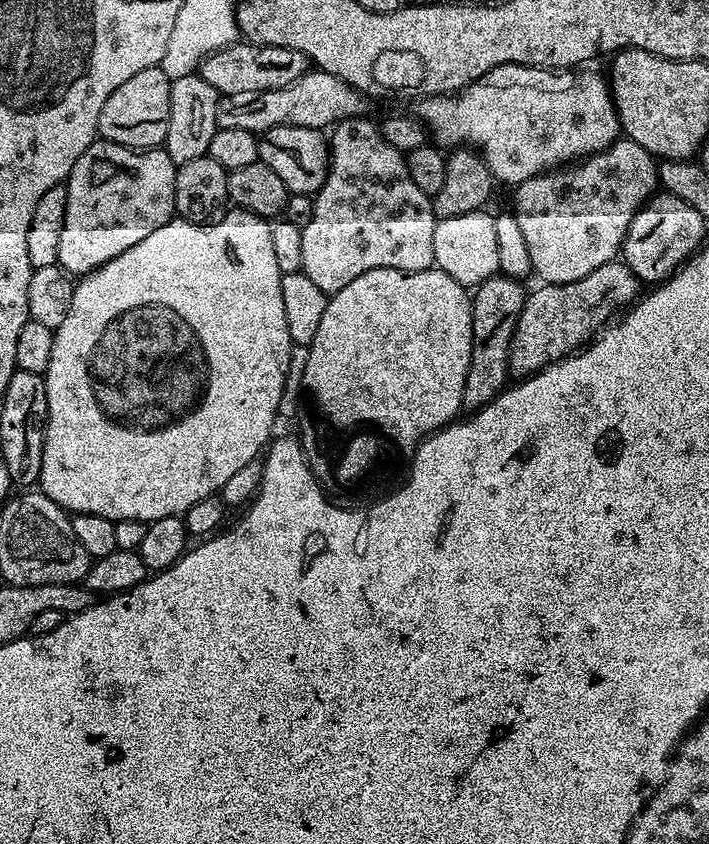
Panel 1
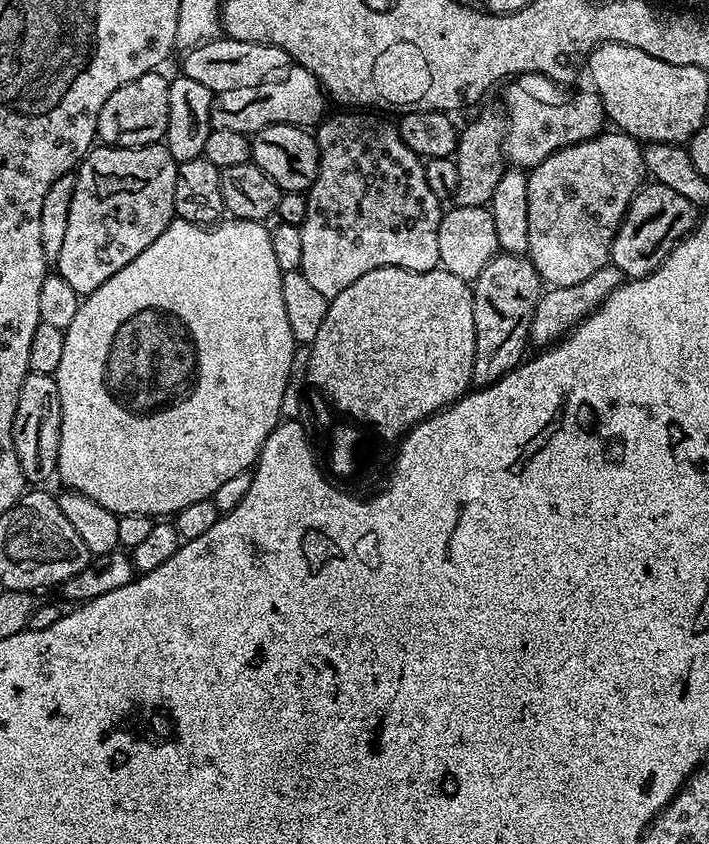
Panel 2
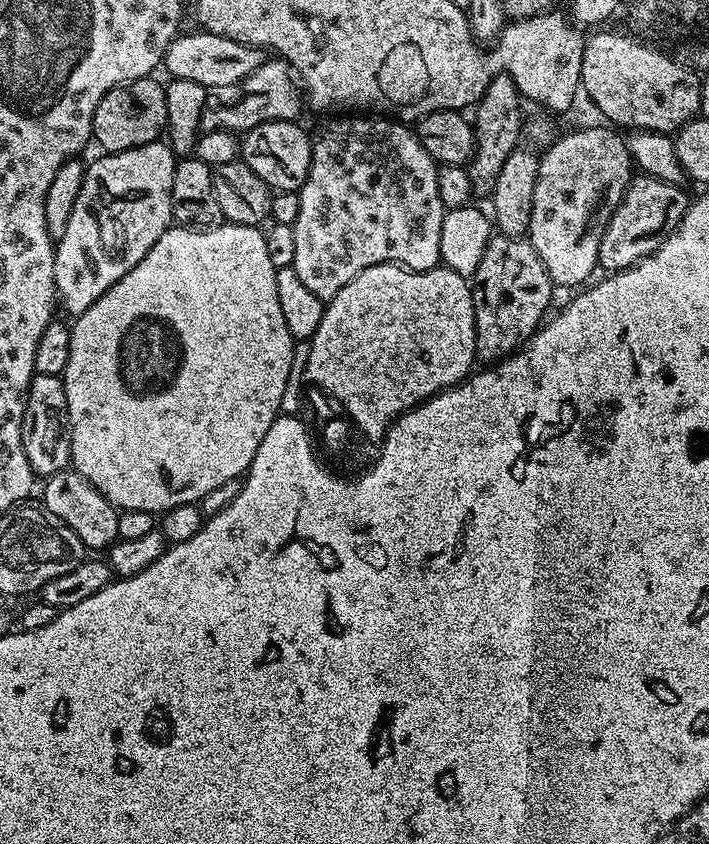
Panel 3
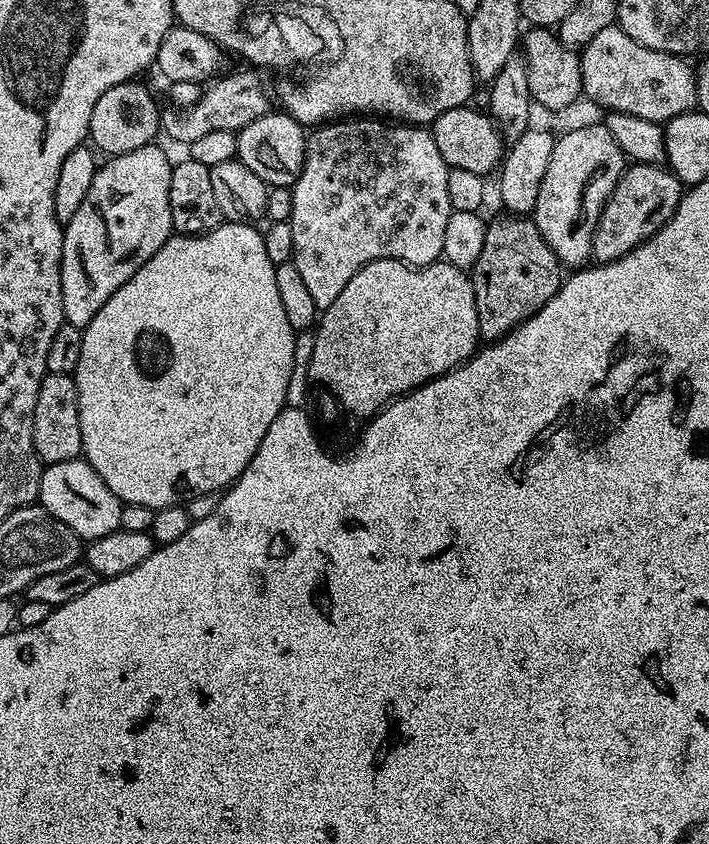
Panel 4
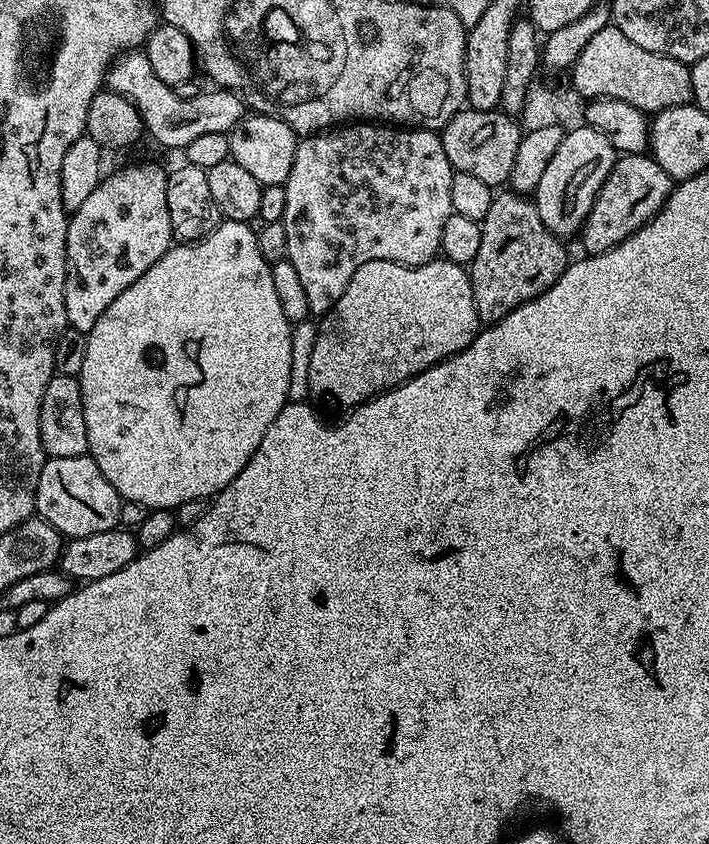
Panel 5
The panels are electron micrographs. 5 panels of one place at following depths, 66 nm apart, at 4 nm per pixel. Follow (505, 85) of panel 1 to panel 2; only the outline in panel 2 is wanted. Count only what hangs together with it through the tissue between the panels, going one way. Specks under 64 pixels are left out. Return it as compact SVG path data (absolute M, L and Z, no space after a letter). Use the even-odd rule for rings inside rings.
M521 76L508 86L503 108L506 113L504 154L507 163L517 169L536 168L558 149L594 138L605 127L604 107L595 91L576 92L560 100L561 89L544 76Z

